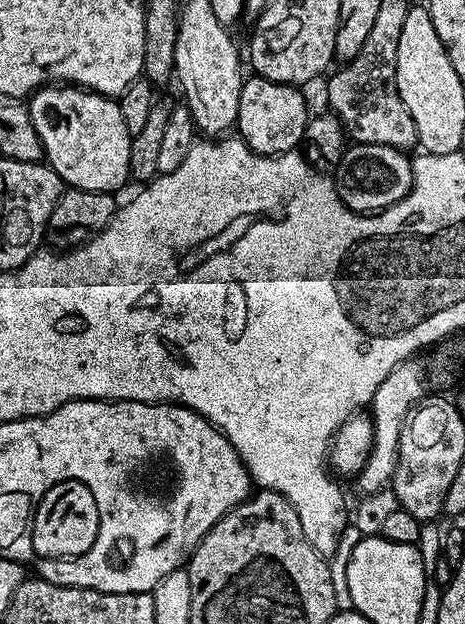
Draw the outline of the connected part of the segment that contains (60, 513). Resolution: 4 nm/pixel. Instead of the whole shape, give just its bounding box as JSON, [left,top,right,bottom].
[33,480,99,559]

